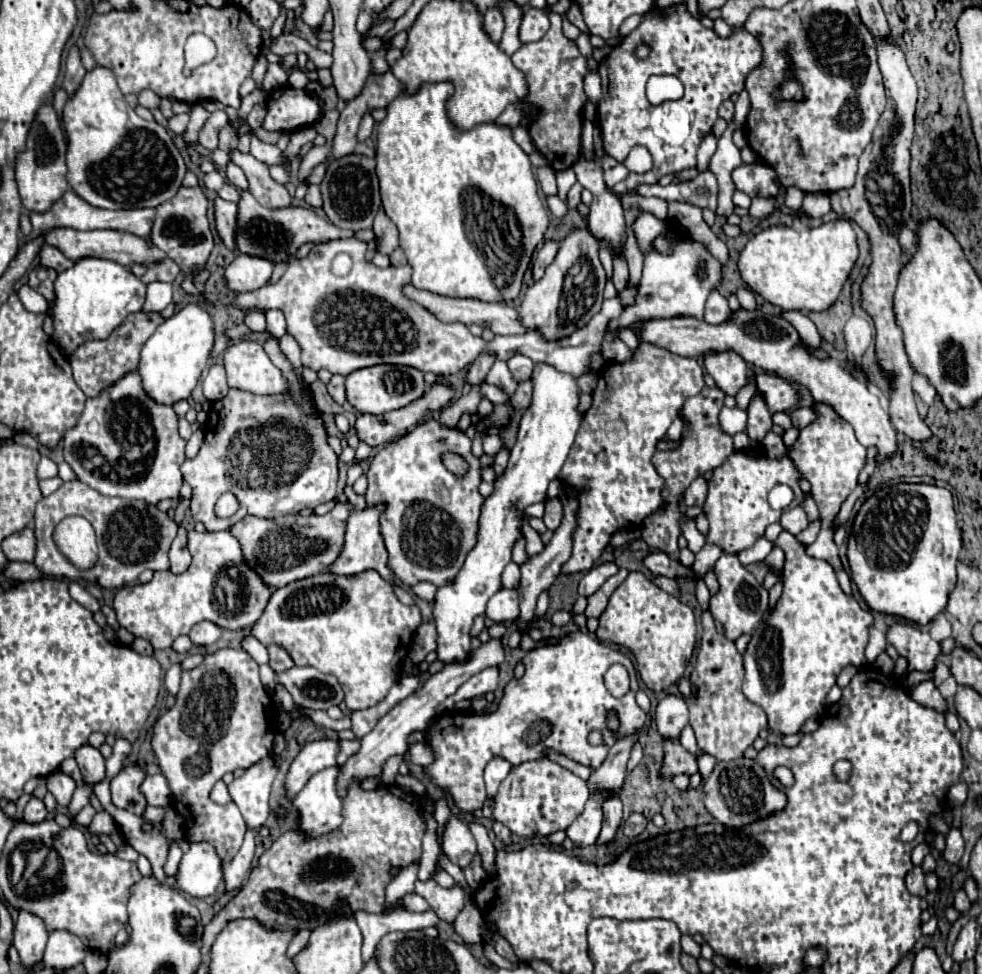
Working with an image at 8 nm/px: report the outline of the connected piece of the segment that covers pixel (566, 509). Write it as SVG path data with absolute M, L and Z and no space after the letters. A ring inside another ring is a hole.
M571 488L561 502L564 516L561 525L554 531L550 544L546 546L544 552L540 552L540 554L536 554L536 556L530 556L530 558L520 566L520 570L522 570L522 580L520 580L520 588L518 588L518 594L520 594L520 622L518 622L518 626L520 626L522 632L526 632L528 622L534 618L538 594L540 594L542 590L546 590L546 588L552 586L552 582L556 580L556 576L558 576L558 572L560 572L560 566L570 558L572 553L571 538L574 530L576 530L575 514L576 510L578 510L576 492Z

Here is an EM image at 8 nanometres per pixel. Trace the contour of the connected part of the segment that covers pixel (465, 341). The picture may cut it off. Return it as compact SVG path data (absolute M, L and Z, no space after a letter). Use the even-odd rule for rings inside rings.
M356 238L316 244L304 258L292 260L284 276L276 284L266 284L254 292L236 294L232 306L242 312L252 310L252 308L264 310L264 312L268 308L282 310L288 322L288 334L294 336L298 346L302 348L302 364L306 368L312 368L314 372L326 368L332 374L340 374L340 376L348 376L350 372L358 368L376 366L376 364L400 364L400 366L418 368L422 372L434 372L436 376L450 376L470 366L472 360L480 356L480 352L492 352L498 360L504 360L504 362L510 360L514 354L522 354L522 356L528 356L534 364L548 364L560 372L566 372L578 378L586 372L590 364L590 354L600 350L600 342L602 342L600 324L604 324L600 316L594 316L588 326L576 330L570 338L562 338L556 342L548 342L536 332L526 332L522 336L494 336L490 342L484 338L476 338L470 334L470 330L464 324L444 324L426 308L422 308L418 302L402 294L402 286L410 282L410 266L376 268L374 264L366 262L364 254L366 254L366 242L360 242ZM340 252L346 252L352 258L352 268L346 276L334 276L332 272L332 260Z

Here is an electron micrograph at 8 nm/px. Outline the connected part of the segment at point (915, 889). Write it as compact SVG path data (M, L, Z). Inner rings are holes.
M914 866L910 872L908 872L908 876L906 876L906 888L908 888L908 892L912 892L914 896L920 896L920 898L924 898L926 896L926 886L924 886L924 872L922 872L922 868L920 866Z

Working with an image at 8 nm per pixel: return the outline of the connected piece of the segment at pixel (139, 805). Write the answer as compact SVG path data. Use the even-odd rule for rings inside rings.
M128 766L122 768L118 776L112 778L112 804L120 810L128 810L136 816L142 816L146 810L146 798L140 792L140 784L144 780L146 772L140 766Z

